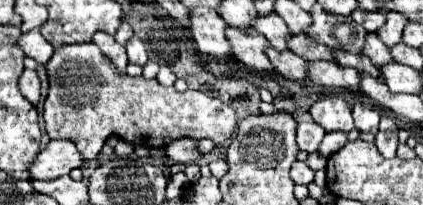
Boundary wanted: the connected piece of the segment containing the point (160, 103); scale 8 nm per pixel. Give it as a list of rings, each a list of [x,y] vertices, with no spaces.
[[[90,42],[72,44],[54,50],[54,56],[46,64],[50,78],[50,92],[44,102],[44,122],[46,132],[54,140],[70,140],[82,152],[82,160],[94,160],[108,136],[118,136],[130,144],[144,144],[148,148],[160,148],[178,138],[210,138],[214,144],[226,142],[236,128],[236,114],[230,104],[212,98],[198,90],[178,92],[174,88],[164,88],[156,80],[146,80],[144,76],[132,78],[128,74],[118,74],[110,60]]]

